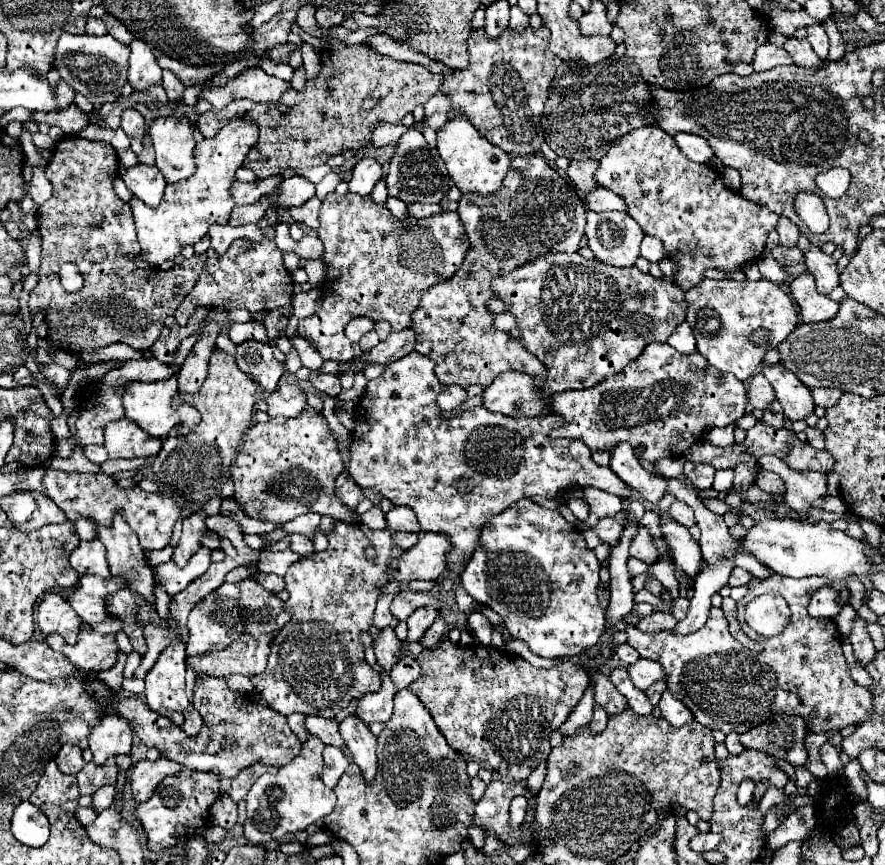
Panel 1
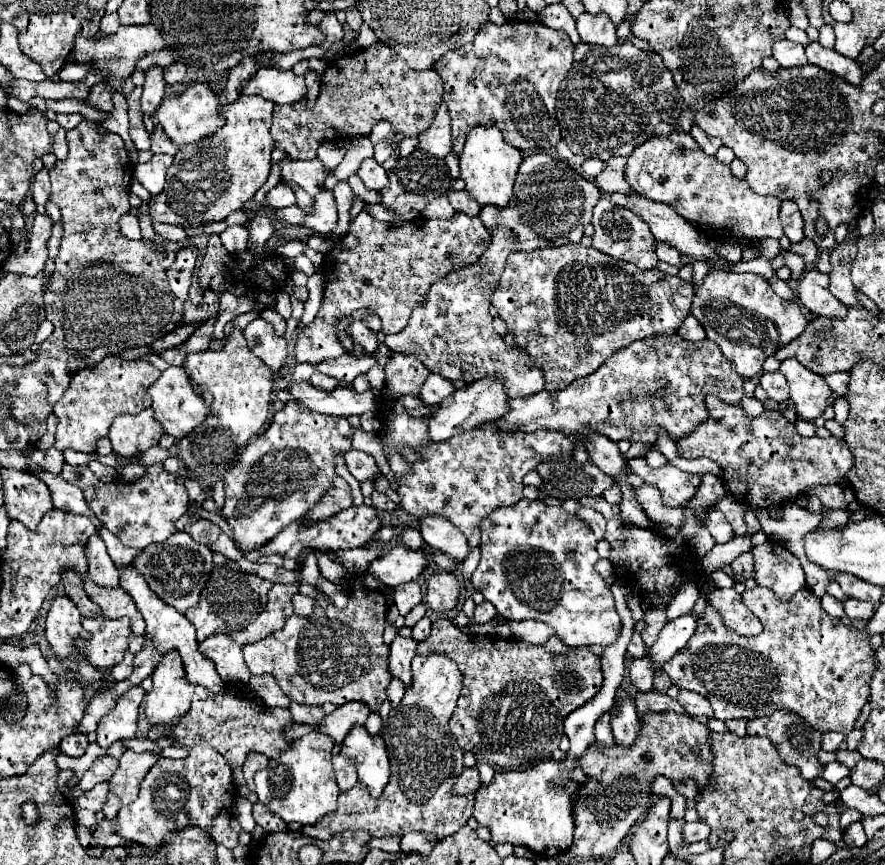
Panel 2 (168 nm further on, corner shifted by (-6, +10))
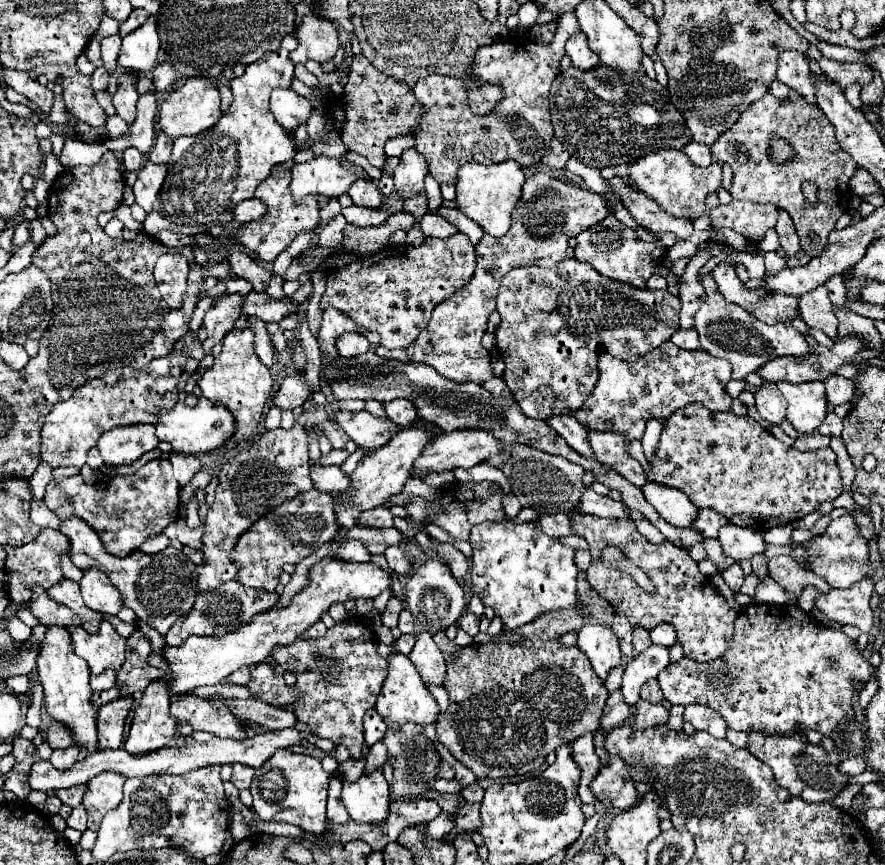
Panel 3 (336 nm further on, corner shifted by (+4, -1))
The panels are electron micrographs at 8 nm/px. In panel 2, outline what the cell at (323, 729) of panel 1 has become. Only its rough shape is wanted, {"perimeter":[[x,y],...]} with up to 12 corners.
{"perimeter":[[290,703],[296,723],[320,727],[326,713],[322,707]]}

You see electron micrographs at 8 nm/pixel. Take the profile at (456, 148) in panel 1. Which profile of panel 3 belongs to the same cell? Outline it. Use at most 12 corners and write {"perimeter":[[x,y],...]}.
{"perimeter":[[514,160],[464,164],[456,204],[504,236],[526,174]]}

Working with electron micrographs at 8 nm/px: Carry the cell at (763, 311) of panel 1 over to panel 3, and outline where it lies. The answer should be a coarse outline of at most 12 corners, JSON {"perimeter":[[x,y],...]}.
{"perimeter":[[712,276],[696,312],[702,350],[744,380],[810,346],[790,322],[768,326],[726,302]]}

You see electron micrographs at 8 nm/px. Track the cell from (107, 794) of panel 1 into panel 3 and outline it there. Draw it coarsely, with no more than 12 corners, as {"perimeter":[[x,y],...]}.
{"perimeter":[[82,804],[66,820],[70,828],[86,830],[86,812]]}

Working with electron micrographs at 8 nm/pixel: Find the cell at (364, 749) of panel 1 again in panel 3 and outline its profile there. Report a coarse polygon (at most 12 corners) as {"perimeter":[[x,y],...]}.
{"perimeter":[[382,770],[344,782],[352,822],[382,824],[390,814]]}

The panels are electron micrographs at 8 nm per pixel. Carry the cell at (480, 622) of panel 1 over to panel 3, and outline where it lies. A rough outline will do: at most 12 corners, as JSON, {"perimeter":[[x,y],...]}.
{"perimeter":[[468,612],[458,618],[458,626],[470,636],[478,634],[480,616]]}

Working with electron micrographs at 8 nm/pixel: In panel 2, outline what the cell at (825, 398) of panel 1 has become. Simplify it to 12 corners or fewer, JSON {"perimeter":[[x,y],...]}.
{"perimeter":[[830,373],[824,377],[834,395],[846,393],[850,375]]}

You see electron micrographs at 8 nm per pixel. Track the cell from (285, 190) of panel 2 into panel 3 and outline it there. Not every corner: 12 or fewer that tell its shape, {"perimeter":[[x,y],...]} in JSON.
{"perimeter":[[260,200],[236,206],[232,220],[246,224],[266,214]]}

